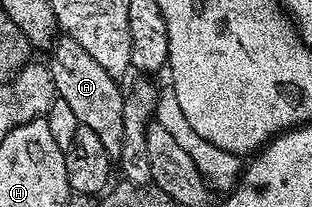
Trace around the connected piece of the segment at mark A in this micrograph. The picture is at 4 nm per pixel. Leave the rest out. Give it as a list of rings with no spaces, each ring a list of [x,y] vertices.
[[[67,35],[59,36],[54,48],[49,50],[48,57],[55,94],[62,97],[68,107],[72,107],[81,124],[92,127],[92,131],[100,135],[100,143],[104,143],[111,155],[118,154],[124,139],[124,93],[121,88],[118,90],[119,82],[88,55],[84,47]]]

